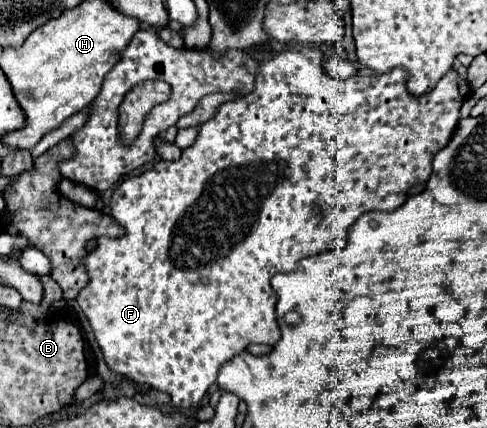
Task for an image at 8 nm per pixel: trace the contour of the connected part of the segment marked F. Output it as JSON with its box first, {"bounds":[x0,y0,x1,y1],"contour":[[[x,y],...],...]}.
{"bounds":[76,47,470,409],"contour":[[[304,47],[302,51],[294,49],[282,51],[278,57],[266,61],[260,67],[256,75],[256,87],[248,97],[238,97],[234,101],[222,103],[216,115],[198,127],[196,143],[184,149],[178,161],[158,161],[152,169],[144,171],[142,175],[124,179],[112,195],[110,209],[112,217],[126,229],[126,235],[120,239],[100,237],[96,249],[88,253],[88,257],[84,259],[90,283],[78,293],[76,301],[94,329],[96,341],[104,353],[104,361],[108,363],[110,371],[126,375],[140,385],[148,383],[152,389],[168,393],[176,407],[188,407],[188,409],[200,407],[200,401],[210,389],[210,385],[216,381],[222,363],[244,351],[250,343],[266,343],[266,345],[278,343],[280,329],[276,323],[276,293],[270,287],[270,279],[276,273],[294,271],[298,261],[308,255],[318,255],[324,251],[342,251],[346,247],[350,227],[362,213],[398,209],[406,201],[406,191],[410,187],[428,181],[432,173],[432,159],[440,149],[448,145],[460,119],[460,107],[464,99],[470,95],[468,81],[460,77],[454,69],[450,69],[428,95],[412,95],[406,89],[408,71],[400,67],[380,77],[354,75],[346,81],[338,81],[330,77],[326,71],[322,71],[324,57],[326,53],[316,47]]]}

